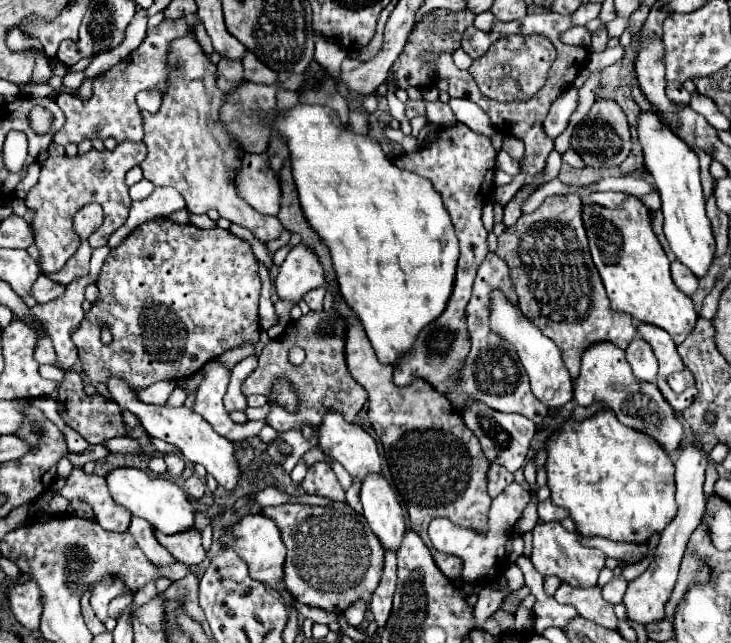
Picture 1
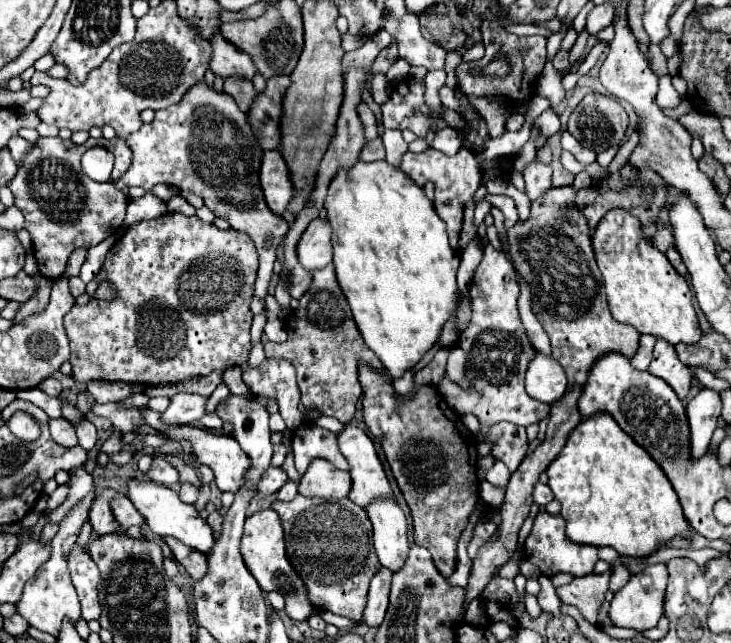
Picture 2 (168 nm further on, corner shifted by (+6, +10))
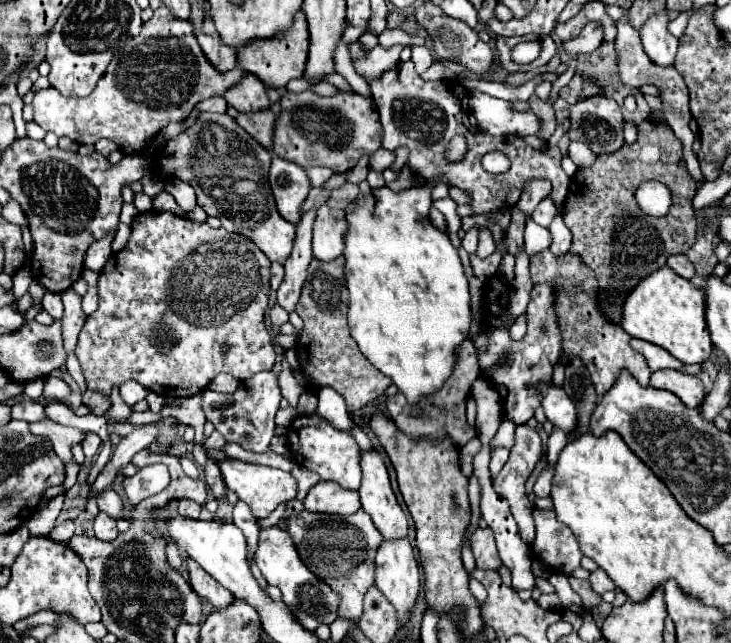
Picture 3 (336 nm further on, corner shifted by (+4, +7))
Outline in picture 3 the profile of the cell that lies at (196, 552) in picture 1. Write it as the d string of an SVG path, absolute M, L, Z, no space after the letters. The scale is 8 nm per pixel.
M192 557L186 559L186 565L190 573L190 585L202 599L210 601L214 607L226 607L232 601L232 593L224 589L214 577L210 577Z

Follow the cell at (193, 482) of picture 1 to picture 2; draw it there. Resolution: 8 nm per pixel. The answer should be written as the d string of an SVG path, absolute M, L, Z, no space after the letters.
M182 484L180 488L180 500L186 504L194 504L198 500L198 488L192 484Z

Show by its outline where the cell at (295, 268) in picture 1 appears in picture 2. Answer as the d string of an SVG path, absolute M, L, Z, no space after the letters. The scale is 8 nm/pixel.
M316 218L310 222L306 232L302 234L302 240L298 242L298 258L300 264L314 272L332 262L332 228L326 218Z

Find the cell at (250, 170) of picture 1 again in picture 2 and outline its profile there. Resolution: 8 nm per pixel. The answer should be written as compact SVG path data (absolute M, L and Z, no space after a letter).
M278 150L264 152L260 168L260 184L270 210L274 214L282 214L288 202L294 198L294 194L292 194L292 182L288 178L288 166L284 166L284 158L280 158Z

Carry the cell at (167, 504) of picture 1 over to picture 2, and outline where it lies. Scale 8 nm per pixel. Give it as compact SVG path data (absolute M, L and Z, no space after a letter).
M132 480L132 482L128 482L128 496L130 496L132 504L136 506L136 510L144 516L146 524L150 526L150 530L154 534L178 538L180 542L184 542L192 550L196 550L200 554L206 554L206 556L212 552L214 532L212 532L210 524L204 518L198 516L196 506L184 504L174 490L170 490L166 486L160 486L156 482L138 482L138 480Z

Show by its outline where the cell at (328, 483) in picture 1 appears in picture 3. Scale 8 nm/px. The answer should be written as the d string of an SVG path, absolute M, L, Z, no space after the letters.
M318 481L306 495L304 507L308 511L322 511L322 513L336 513L336 515L350 515L360 509L358 491L344 489L336 481Z

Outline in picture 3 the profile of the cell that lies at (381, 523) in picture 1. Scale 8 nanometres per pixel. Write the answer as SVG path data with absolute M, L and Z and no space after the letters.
M408 537L394 539L394 541L384 539L382 545L378 547L378 551L376 551L376 587L396 607L398 623L404 625L408 621L410 609L414 607L414 603L418 599L418 591L420 591L420 569L418 569L418 561L414 557Z

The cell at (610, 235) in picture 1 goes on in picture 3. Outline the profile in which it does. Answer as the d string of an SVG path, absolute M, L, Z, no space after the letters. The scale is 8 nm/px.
M668 265L644 277L622 305L622 329L630 337L654 343L684 363L704 363L712 353L710 333L704 319L704 291L676 275Z

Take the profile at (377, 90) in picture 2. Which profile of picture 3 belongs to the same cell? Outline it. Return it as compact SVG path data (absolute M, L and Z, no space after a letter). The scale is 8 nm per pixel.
M358 43L350 45L350 55L352 55L352 65L356 69L358 75L362 75L364 79L376 79L382 73L386 73L388 69L396 67L400 61L400 51L404 47L392 47L392 49L384 49L384 47L376 47L376 53L366 53Z

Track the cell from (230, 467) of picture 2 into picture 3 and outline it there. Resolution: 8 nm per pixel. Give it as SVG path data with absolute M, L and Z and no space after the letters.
M232 457L218 461L218 467L220 467L226 487L230 491L234 491L238 495L238 499L242 499L250 507L250 511L256 519L268 517L276 509L278 503L292 501L296 497L296 481L290 473L286 473L282 469L264 467L264 465L256 465L256 463L248 463L248 461L232 459Z

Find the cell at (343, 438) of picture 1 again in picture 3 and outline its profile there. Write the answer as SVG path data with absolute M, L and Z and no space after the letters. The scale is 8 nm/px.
M376 449L362 451L360 467L362 467L362 485L358 493L362 509L372 517L374 525L386 539L404 537L408 531L406 513L396 501L380 453Z

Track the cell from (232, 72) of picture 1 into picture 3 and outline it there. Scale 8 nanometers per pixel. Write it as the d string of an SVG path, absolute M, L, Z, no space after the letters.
M260 109L250 113L238 113L236 117L238 125L246 129L256 141L260 141L266 149L272 145L272 125L274 125L274 113L272 109Z

